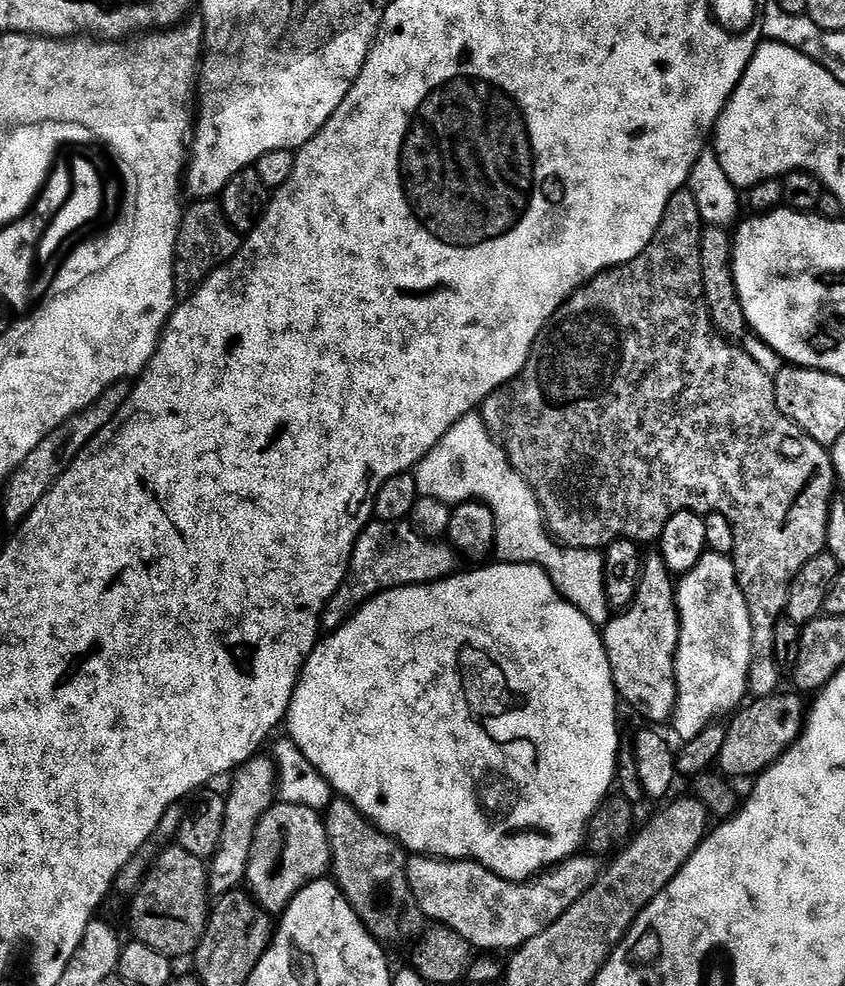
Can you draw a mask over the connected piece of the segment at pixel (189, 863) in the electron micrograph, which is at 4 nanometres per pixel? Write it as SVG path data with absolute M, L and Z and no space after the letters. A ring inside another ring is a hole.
M181 846L168 849L157 862L156 869L149 874L148 881L141 886L140 893L132 904L132 926L136 930L135 939L171 958L191 957L208 933L210 917L208 896L210 897L209 865L201 857L190 854Z

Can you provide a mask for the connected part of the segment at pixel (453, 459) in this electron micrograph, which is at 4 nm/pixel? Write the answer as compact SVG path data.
M469 414L460 419L439 444L435 444L414 469L416 484L427 495L440 499L449 506L479 502L491 510L496 519L496 542L498 556L501 561L510 564L537 564L560 591L561 596L582 610L586 618L597 626L604 626L610 619L608 600L610 604L610 584L604 581L604 560L599 551L590 548L570 548L557 542L544 519L544 510L540 506L540 499L535 490L521 478L514 466L508 460L503 443L494 435L493 429L484 424L484 417L480 414Z

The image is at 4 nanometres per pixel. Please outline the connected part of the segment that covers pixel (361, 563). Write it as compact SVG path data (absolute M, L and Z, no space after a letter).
M380 520L368 524L352 549L355 567L364 571L364 584L372 590L405 588L411 584L432 584L457 571L456 556L451 543L429 539L425 533L408 522Z

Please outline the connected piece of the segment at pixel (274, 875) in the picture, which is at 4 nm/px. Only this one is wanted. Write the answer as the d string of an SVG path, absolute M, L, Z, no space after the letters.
M278 802L261 821L245 881L260 907L278 914L310 881L321 879L329 871L330 863L327 821L321 811Z

